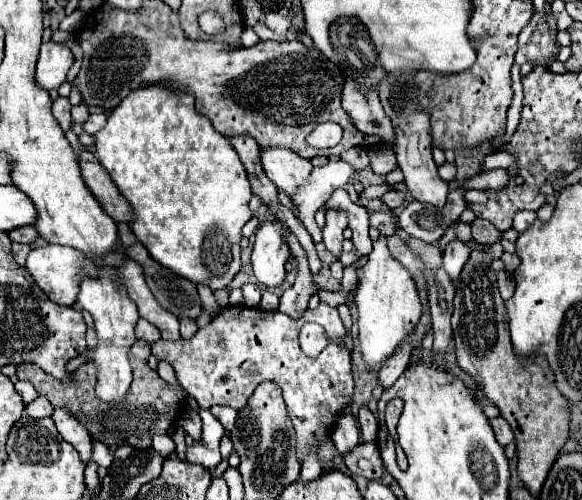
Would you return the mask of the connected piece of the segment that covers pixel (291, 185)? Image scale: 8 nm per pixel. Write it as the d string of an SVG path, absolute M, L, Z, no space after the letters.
M283 145L261 149L261 163L267 177L287 195L293 195L313 171L309 159L303 159L301 155Z

